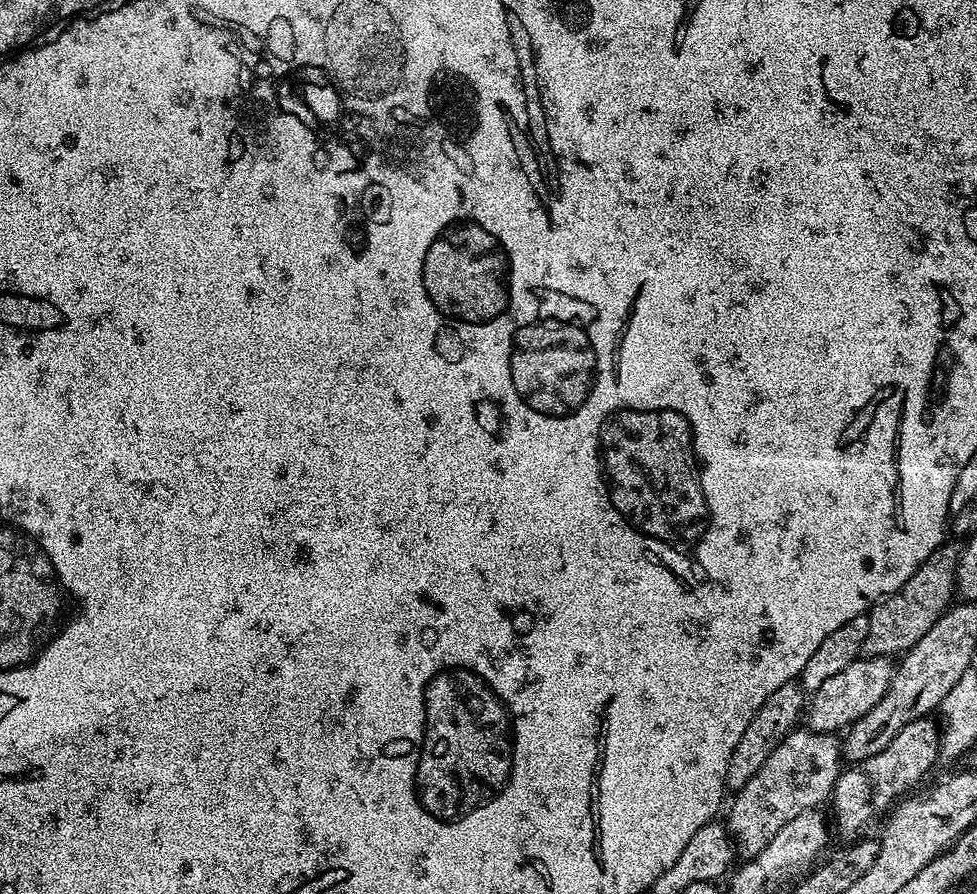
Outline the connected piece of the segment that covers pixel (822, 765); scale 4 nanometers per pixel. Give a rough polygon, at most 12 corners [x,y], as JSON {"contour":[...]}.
{"contour":[[800,726],[735,793],[726,827],[757,856],[821,807],[842,740]]}

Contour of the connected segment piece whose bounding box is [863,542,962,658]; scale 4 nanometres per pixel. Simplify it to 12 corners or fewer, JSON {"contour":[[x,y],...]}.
{"contour":[[945,542],[867,613],[864,656],[903,657],[948,611]]}

